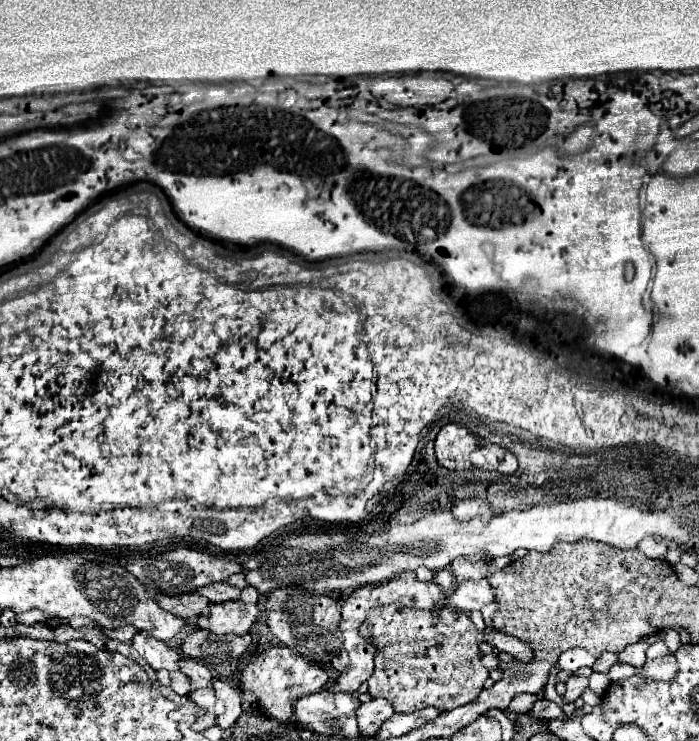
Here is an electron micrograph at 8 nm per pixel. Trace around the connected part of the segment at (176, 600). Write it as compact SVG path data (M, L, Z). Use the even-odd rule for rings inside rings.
M184 593L180 597L156 595L156 599L158 603L162 603L164 609L184 617L188 623L196 623L198 615L206 615L206 609L208 609L208 601L196 593Z

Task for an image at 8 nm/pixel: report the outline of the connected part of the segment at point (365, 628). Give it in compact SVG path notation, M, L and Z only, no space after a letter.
M400 603L374 607L358 631L366 643L376 647L376 669L366 681L368 693L388 699L398 713L418 711L428 705L440 707L440 711L468 705L480 695L488 679L488 671L480 661L474 623L450 605L442 609L438 619L430 611L402 607Z

